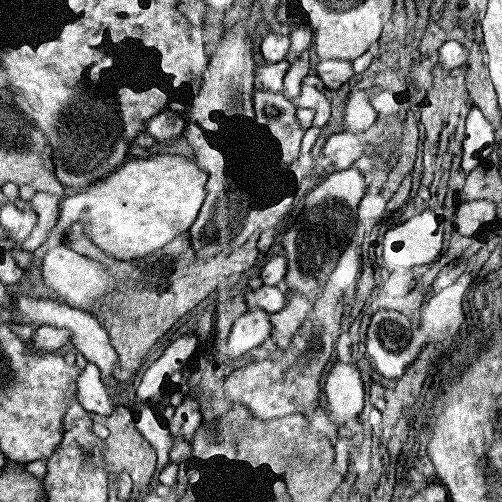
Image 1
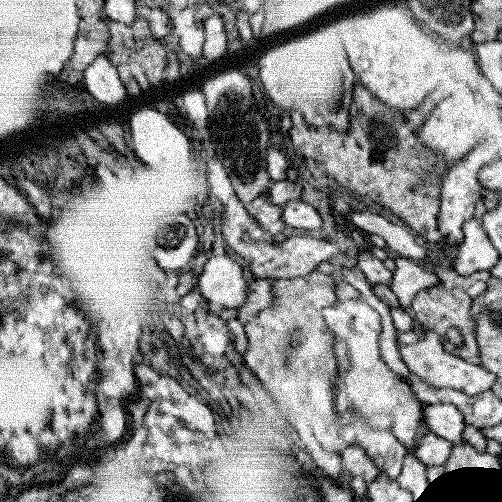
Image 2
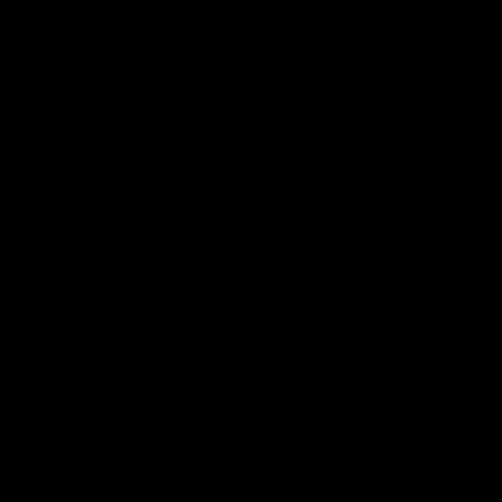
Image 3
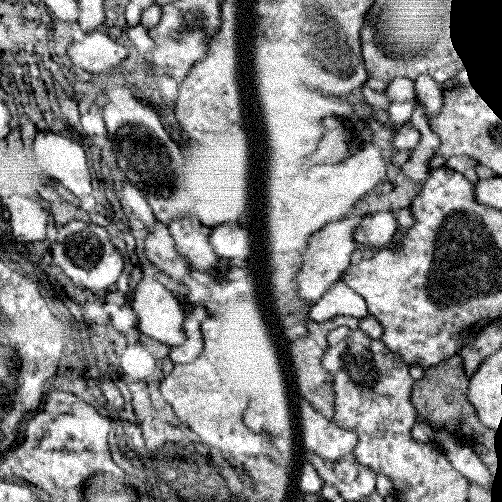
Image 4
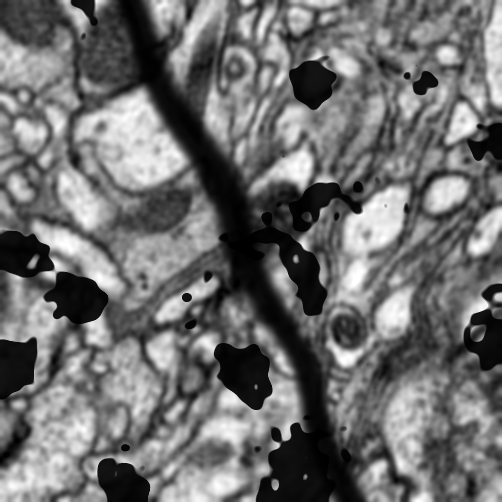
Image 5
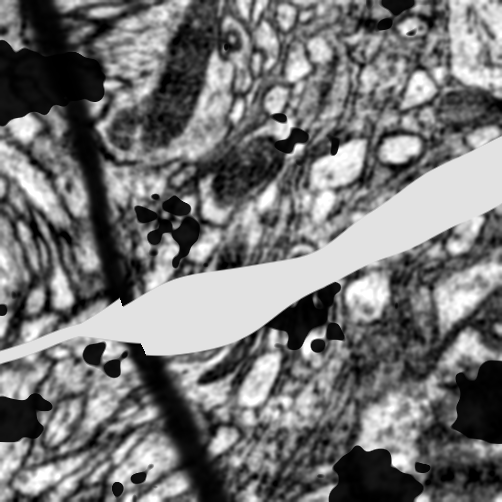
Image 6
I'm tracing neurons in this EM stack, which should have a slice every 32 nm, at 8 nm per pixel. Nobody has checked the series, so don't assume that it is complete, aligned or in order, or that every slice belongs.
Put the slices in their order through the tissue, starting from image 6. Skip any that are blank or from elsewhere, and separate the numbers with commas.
6, 5, 1, 2, 4

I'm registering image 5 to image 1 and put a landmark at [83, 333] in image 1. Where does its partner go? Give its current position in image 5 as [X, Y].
[93, 265]

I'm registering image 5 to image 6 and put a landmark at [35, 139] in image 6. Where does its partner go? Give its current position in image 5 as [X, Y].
[94, 223]

